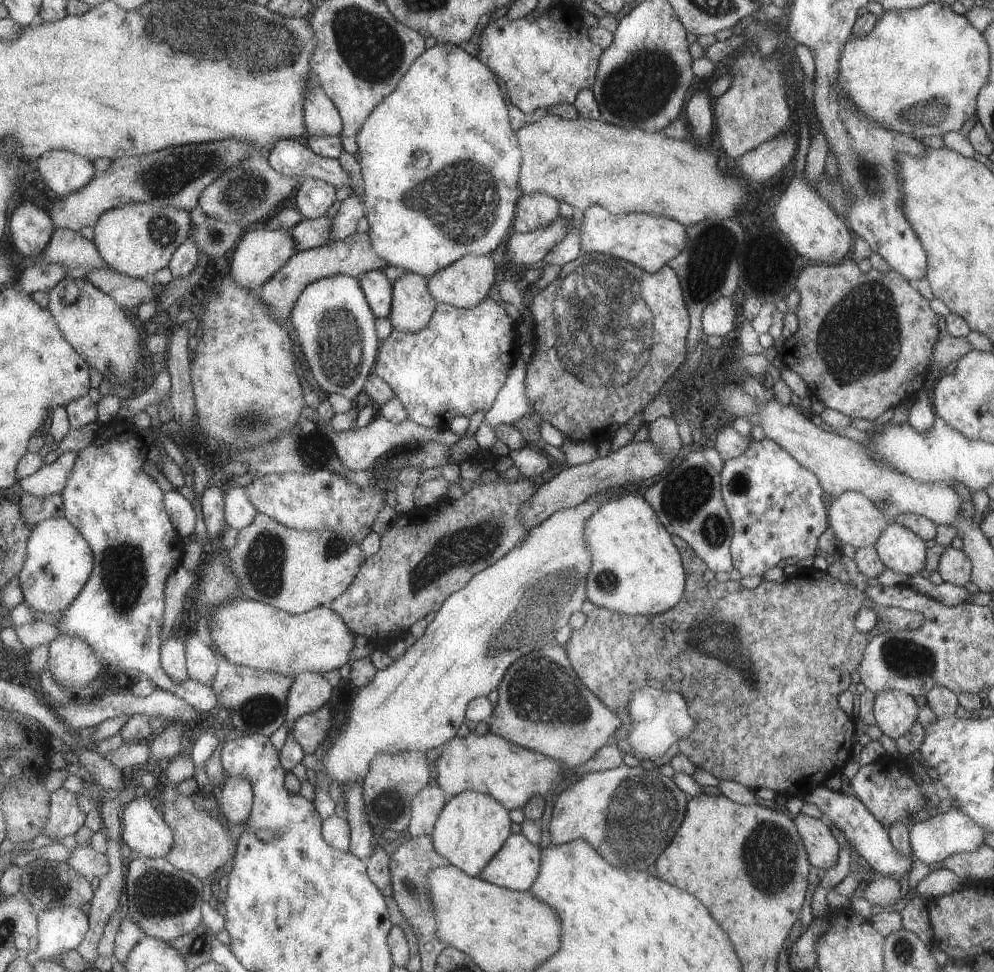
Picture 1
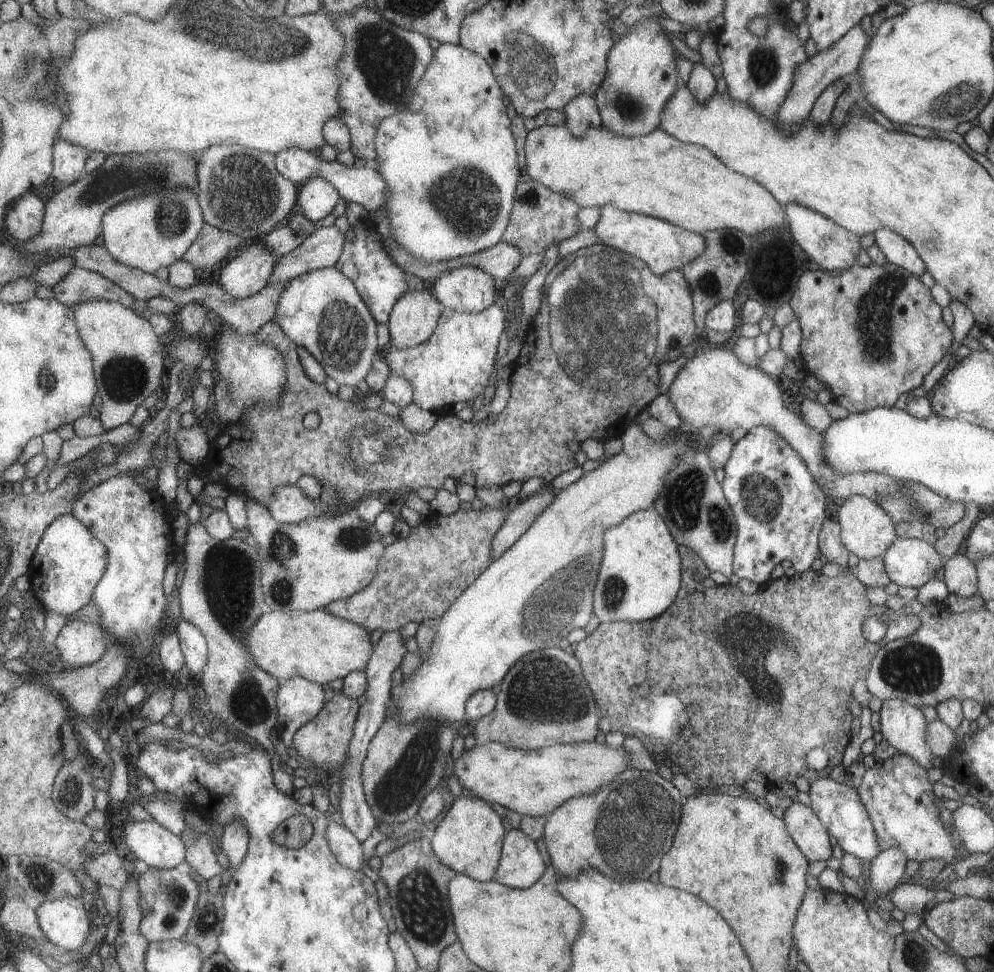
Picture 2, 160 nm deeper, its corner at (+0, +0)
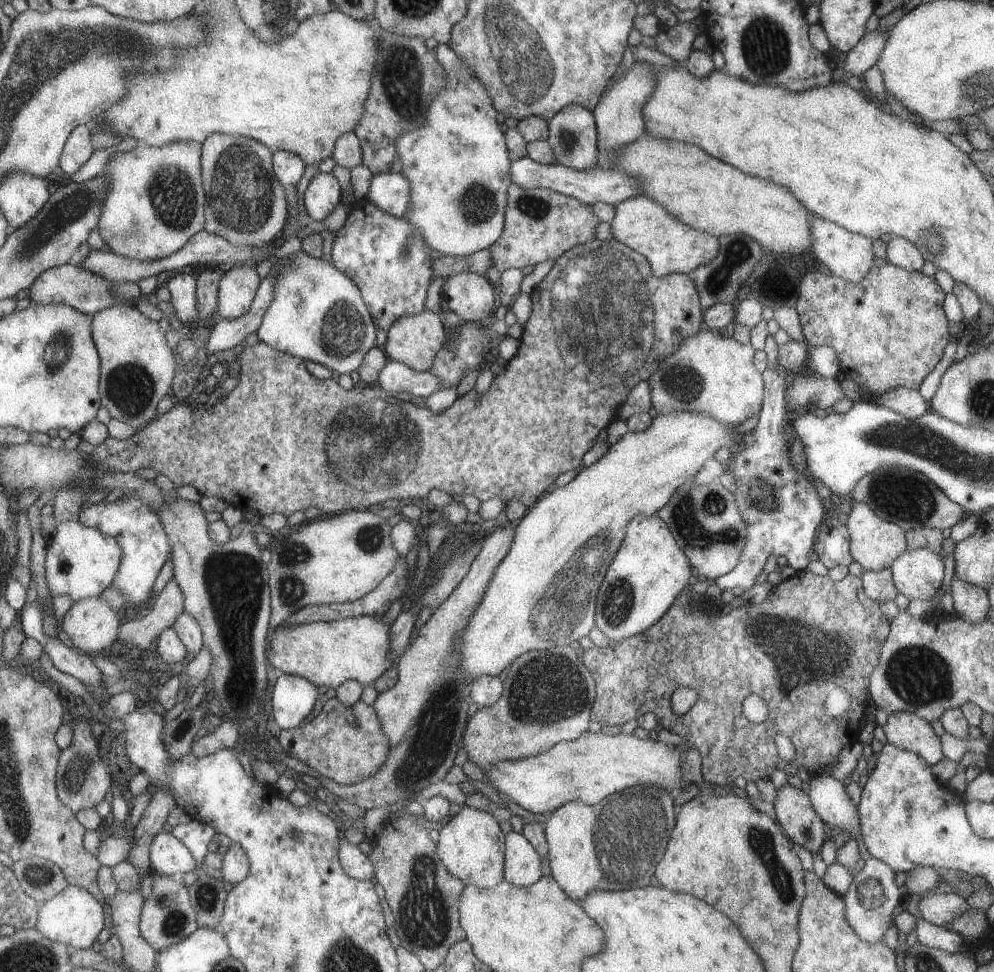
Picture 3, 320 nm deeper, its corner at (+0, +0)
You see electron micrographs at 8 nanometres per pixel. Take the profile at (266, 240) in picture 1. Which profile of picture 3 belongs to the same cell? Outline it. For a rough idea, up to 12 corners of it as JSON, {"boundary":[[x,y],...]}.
{"boundary":[[226,267],[217,282],[215,315],[231,320],[252,306],[255,267]]}

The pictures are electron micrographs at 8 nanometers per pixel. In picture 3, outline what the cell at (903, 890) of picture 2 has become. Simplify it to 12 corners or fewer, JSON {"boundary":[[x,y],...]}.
{"boundary":[[955,893],[918,900],[922,919],[945,927],[968,908]]}

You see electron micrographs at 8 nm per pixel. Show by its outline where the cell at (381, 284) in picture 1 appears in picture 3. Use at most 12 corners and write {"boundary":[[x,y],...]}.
{"boundary":[[363,198],[334,232],[331,264],[387,332],[419,315],[429,247]]}

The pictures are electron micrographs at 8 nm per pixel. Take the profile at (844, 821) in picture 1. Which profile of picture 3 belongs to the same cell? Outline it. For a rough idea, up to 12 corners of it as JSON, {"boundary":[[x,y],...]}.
{"boundary":[[811,779],[808,796],[831,829],[862,838],[857,809],[841,782]]}

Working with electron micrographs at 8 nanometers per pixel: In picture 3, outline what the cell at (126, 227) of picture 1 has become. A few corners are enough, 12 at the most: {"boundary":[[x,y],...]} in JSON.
{"boundary":[[201,145],[115,153],[98,230],[140,261],[204,228]]}

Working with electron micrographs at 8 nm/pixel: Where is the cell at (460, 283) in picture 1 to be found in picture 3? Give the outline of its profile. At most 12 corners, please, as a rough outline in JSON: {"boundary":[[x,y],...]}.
{"boundary":[[452,273],[442,304],[467,323],[495,306],[491,284],[477,273]]}

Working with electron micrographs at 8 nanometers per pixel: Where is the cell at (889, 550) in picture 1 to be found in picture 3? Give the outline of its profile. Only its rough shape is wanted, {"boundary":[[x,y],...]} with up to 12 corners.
{"boundary":[[905,550],[892,581],[909,601],[927,601],[943,582],[942,557]]}

